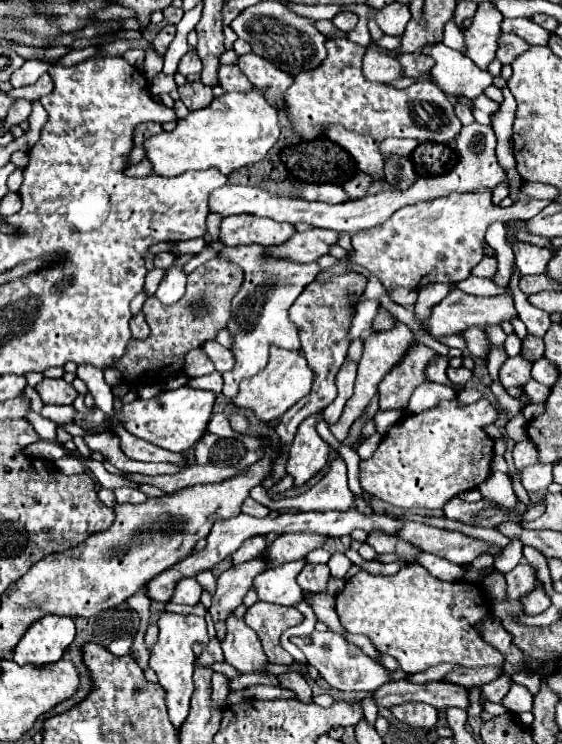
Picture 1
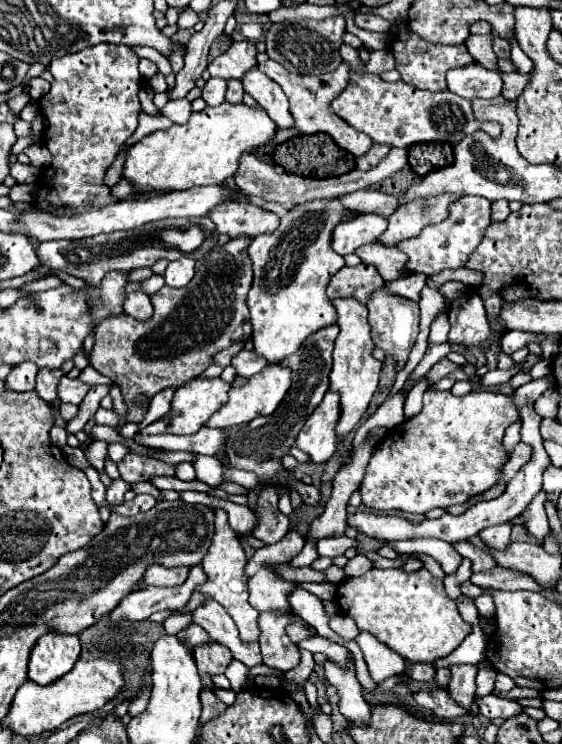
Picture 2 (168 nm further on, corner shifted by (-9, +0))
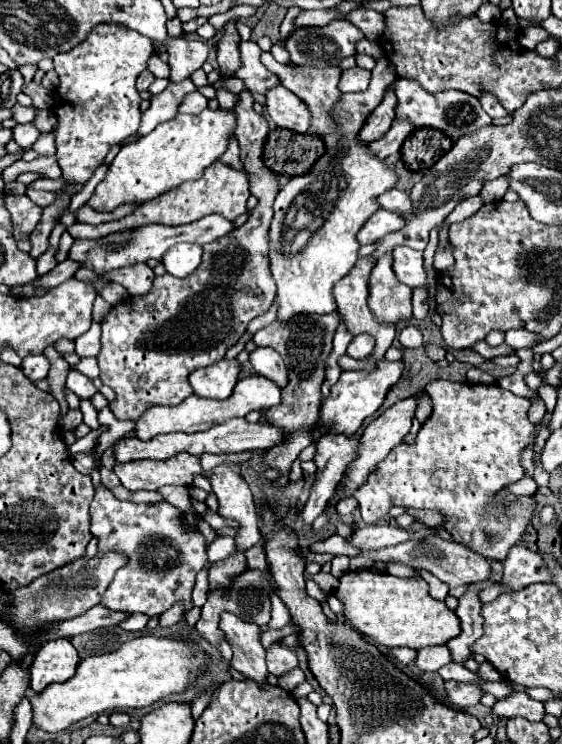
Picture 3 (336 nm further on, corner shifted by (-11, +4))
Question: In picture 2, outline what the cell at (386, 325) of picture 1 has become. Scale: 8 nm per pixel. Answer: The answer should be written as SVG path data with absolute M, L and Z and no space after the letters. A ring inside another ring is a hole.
M379 289L369 301L369 325L371 325L371 337L377 347L381 347L387 355L395 359L395 369L401 371L409 359L409 353L413 351L417 333L419 333L419 305L415 301L397 297L397 295L387 295L385 289Z

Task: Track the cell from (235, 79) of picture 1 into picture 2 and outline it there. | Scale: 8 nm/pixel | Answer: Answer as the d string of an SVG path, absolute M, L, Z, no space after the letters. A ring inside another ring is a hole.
M253 67L243 75L241 83L243 83L243 89L269 113L269 117L277 123L277 127L281 129L293 127L289 103L285 99L285 93L275 81L271 81L257 67Z

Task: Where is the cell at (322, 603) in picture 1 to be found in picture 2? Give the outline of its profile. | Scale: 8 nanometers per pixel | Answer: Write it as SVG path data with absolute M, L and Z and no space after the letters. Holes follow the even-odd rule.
M361 631L357 635L355 643L363 651L363 657L365 657L367 665L369 665L369 673L371 673L373 681L383 683L391 675L395 675L399 671L405 671L405 661L397 653L393 653L389 647L379 643L371 633Z

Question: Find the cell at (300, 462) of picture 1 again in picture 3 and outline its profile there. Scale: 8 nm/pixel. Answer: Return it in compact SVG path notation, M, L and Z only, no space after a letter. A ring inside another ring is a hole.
M383 359L371 371L343 371L339 381L331 387L331 395L325 399L321 407L321 421L331 423L331 433L353 435L367 417L371 417L385 401L387 391L401 379L403 361L387 361Z

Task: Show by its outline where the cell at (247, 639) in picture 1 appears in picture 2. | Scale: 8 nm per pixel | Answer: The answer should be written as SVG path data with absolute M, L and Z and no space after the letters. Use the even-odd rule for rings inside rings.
M215 511L215 535L213 535L213 543L201 563L201 567L205 567L205 573L209 575L207 583L203 583L201 587L197 587L197 591L193 593L193 597L189 599L191 603L187 603L185 609L174 610L175 613L189 613L193 611L193 607L199 605L199 601L205 597L211 597L215 599L217 603L221 603L225 607L225 611L231 615L231 619L235 621L237 629L239 629L239 635L241 635L241 641L243 643L253 643L259 639L261 631L257 627L257 611L249 605L247 597L249 597L249 591L247 591L247 575L245 575L245 553L243 553L243 547L237 539L237 533L231 531L229 523L227 523L227 513L225 511Z

